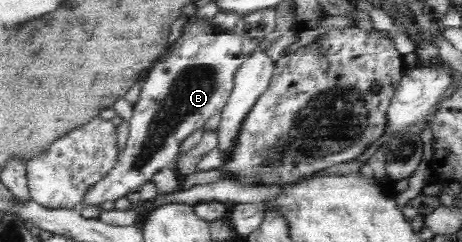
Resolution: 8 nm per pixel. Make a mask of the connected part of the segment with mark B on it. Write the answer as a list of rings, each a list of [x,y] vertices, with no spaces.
[[[207,20],[187,23],[183,35],[175,42],[163,61],[155,62],[140,85],[140,96],[135,102],[129,123],[129,135],[126,148],[119,153],[117,164],[112,172],[100,182],[90,186],[73,208],[97,206],[103,202],[113,202],[129,192],[137,192],[143,184],[152,180],[160,168],[173,166],[177,158],[181,140],[192,132],[200,130],[206,120],[219,114],[231,89],[237,67],[244,61],[245,55],[257,46],[257,40],[237,37],[230,33],[213,33]]]

